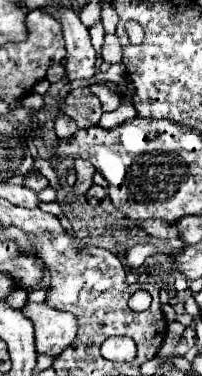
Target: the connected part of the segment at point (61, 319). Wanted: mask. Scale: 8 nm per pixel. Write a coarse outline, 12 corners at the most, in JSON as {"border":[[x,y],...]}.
{"border":[[46,302],[26,304],[36,352],[60,356],[76,338],[76,318]]}

